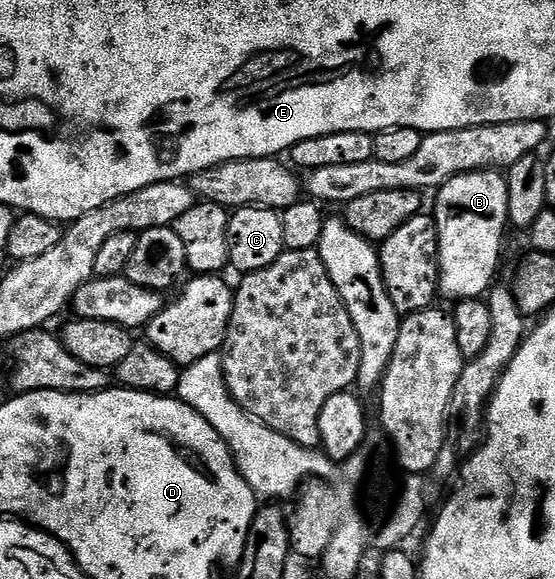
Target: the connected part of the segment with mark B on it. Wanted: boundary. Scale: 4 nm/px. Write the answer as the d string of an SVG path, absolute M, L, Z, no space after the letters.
M500 171L465 172L451 178L436 189L437 212L437 259L441 266L439 292L442 297L460 302L484 297L494 287L493 275L497 272L497 263L501 260L501 239L509 224L509 182Z

